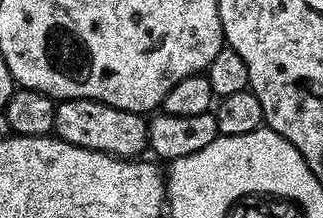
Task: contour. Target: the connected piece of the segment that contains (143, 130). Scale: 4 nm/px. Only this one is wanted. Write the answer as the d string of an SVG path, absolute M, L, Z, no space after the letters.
M63 99L55 106L54 132L60 141L67 141L70 145L95 149L98 153L109 153L120 159L135 159L149 145L149 125L143 120L140 114L127 113L101 101Z

